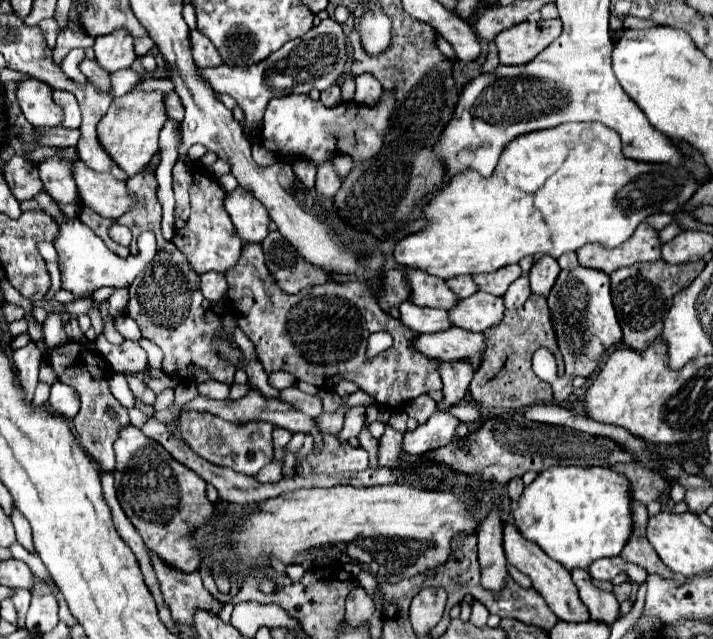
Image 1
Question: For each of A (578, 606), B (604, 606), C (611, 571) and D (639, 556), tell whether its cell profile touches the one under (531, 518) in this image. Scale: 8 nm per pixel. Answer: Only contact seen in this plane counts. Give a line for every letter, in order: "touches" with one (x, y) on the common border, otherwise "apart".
A: touches (541, 548)
B: touches (578, 568)
C: touches (601, 558)
D: touches (631, 528)

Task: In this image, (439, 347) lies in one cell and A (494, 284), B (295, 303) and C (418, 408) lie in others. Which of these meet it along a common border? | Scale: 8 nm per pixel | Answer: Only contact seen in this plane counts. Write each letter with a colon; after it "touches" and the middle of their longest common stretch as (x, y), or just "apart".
A: apart
B: touches (418, 350)
C: apart

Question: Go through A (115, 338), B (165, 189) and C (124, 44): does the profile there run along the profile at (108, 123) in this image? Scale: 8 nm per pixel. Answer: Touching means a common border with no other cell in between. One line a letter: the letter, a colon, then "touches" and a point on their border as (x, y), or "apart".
A: apart
B: touches (158, 135)
C: apart

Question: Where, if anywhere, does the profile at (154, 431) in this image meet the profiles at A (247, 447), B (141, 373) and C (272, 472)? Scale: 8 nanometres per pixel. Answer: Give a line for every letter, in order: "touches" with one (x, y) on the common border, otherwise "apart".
A: touches (212, 462)
B: apart
C: touches (267, 482)

